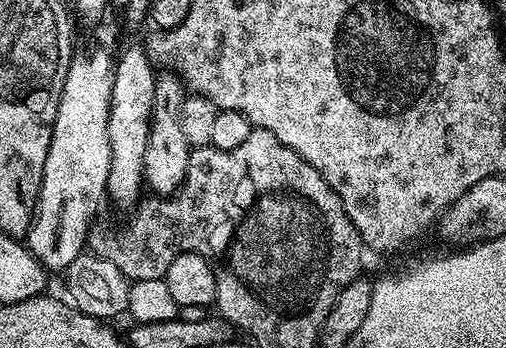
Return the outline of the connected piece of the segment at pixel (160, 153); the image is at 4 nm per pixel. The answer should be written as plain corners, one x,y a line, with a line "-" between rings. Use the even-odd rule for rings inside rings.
159,73
154,79
150,135
148,136
148,148
142,157
145,183
148,186
150,184
151,188
154,189
151,191
160,196
168,196
182,185
190,167
190,152
192,149
183,126
183,106
187,102
188,94
184,89
182,78
177,73
170,73
172,74

